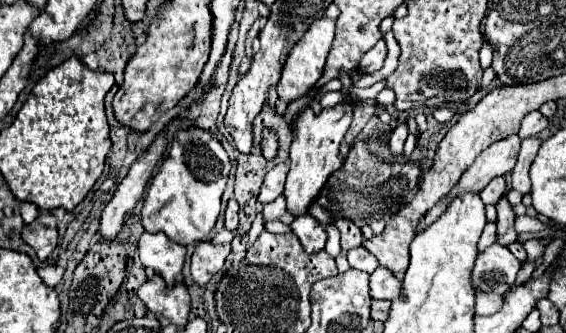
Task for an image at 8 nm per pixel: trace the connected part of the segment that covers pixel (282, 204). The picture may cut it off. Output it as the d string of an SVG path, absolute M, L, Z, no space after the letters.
M281 195L281 197L277 197L275 201L271 201L271 203L267 203L265 207L263 207L263 215L265 215L265 221L269 221L269 219L279 219L279 221L283 221L285 225L291 225L291 213L287 211L287 201L285 201L285 195Z

